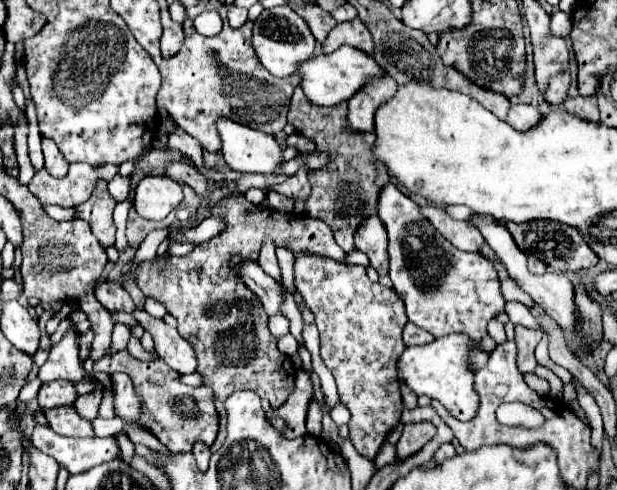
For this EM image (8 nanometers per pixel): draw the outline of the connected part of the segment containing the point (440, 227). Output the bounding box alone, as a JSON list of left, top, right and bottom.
[420,205,484,251]

